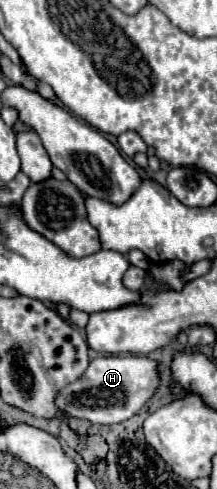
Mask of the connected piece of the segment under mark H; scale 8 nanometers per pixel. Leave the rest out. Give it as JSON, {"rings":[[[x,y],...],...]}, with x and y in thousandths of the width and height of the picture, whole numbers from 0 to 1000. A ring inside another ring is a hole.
{"rings":[[[493,726],[429,734],[355,779],[300,787],[300,796],[263,804],[253,828],[309,853],[364,853],[456,869],[521,869],[613,853],[696,816],[724,787],[724,742],[705,734],[631,726]]]}

